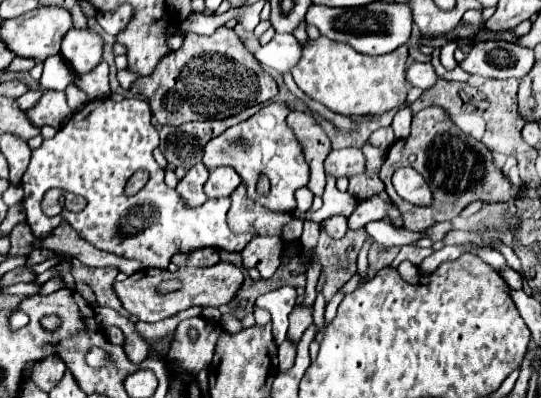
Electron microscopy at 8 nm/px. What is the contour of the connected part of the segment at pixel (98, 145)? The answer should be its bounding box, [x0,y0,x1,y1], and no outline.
[22,99,256,269]

